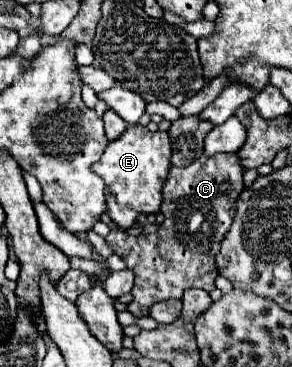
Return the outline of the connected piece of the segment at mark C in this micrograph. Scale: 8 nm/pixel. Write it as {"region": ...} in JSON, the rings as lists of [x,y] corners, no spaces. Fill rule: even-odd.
{"region":[[[217,154],[217,156],[201,156],[195,164],[189,164],[187,168],[171,168],[165,188],[163,188],[163,204],[161,204],[161,214],[165,216],[163,224],[159,226],[157,232],[153,234],[141,234],[133,236],[123,232],[121,228],[113,228],[109,232],[109,246],[113,248],[115,254],[125,258],[127,268],[135,274],[135,286],[131,290],[133,302],[127,306],[127,310],[135,316],[149,316],[149,308],[155,302],[169,300],[169,298],[183,298],[183,292],[187,288],[201,288],[211,292],[215,288],[215,278],[217,278],[217,264],[215,256],[219,254],[221,242],[225,234],[231,228],[233,216],[235,216],[235,202],[239,194],[243,192],[243,168],[239,164],[239,158],[235,154]]]}

